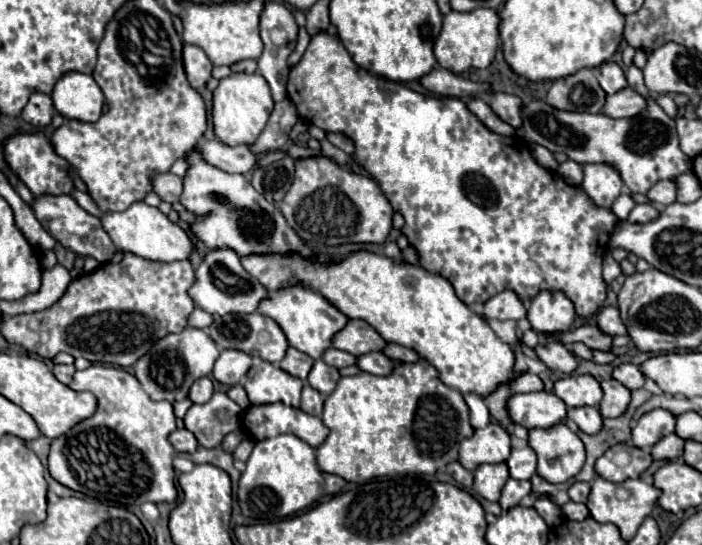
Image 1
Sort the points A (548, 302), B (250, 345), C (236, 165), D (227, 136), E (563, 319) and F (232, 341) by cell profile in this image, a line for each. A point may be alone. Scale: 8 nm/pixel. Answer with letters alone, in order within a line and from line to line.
A E
B F
C
D

